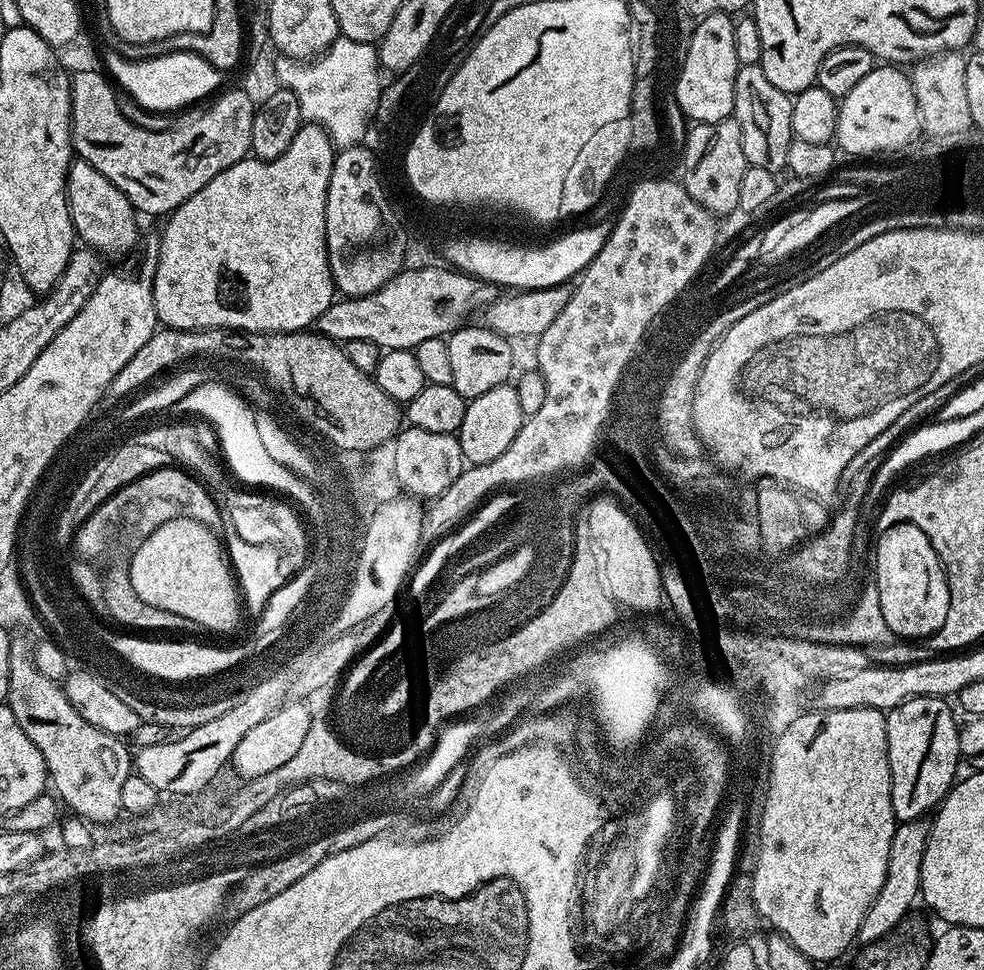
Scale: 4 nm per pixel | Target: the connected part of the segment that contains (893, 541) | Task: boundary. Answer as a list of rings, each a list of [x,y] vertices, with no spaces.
[[[900,526],[890,532],[874,532],[874,585],[878,592],[884,622],[890,622],[888,632],[901,641],[922,640],[938,626],[944,634],[944,624],[952,610],[952,580],[940,570],[940,560],[932,542],[912,526]]]

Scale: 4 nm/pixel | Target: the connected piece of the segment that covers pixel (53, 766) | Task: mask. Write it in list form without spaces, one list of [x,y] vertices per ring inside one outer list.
[[[12,636],[10,646],[10,686],[8,709],[18,718],[18,726],[38,746],[48,767],[51,787],[69,813],[85,822],[108,824],[122,812],[122,796],[118,796],[118,784],[104,780],[90,784],[90,772],[76,772],[74,766],[90,766],[90,756],[112,756],[111,735],[98,726],[90,726],[66,698],[63,687],[57,681],[46,678],[32,661],[32,644],[21,637]]]

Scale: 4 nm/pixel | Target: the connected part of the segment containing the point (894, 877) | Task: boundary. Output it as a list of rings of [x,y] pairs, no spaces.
[[[924,818],[897,823],[894,838],[890,842],[886,882],[882,882],[882,890],[878,890],[878,898],[874,898],[870,910],[866,910],[866,918],[862,918],[862,926],[856,935],[861,945],[876,944],[893,935],[905,923],[903,920],[907,918],[908,911],[915,906],[916,900],[918,904],[921,899],[922,854],[926,854],[926,842],[930,838],[931,829],[931,823]]]

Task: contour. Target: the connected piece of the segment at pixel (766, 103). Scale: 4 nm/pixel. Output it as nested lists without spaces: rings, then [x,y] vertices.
[[[741,64],[734,82],[734,118],[742,130],[742,150],[751,166],[780,174],[788,167],[788,148],[793,142],[790,114],[792,100],[789,93],[773,86],[759,64]]]

